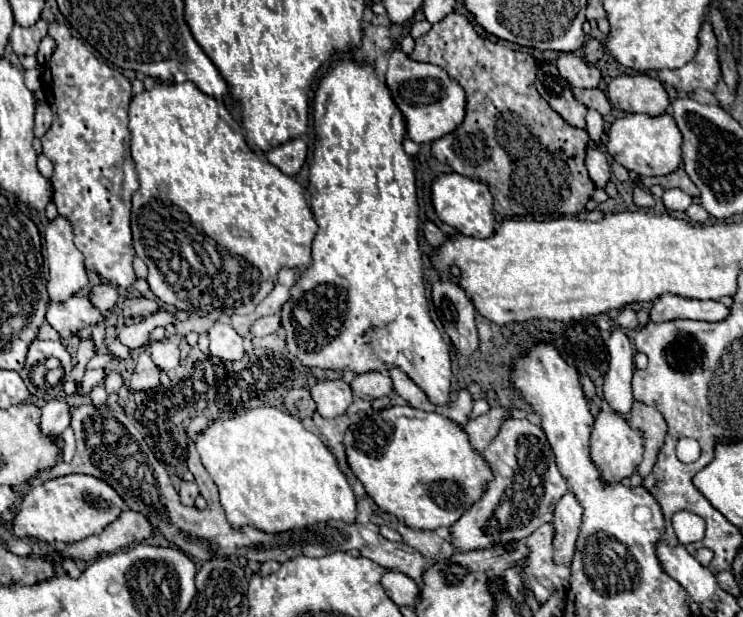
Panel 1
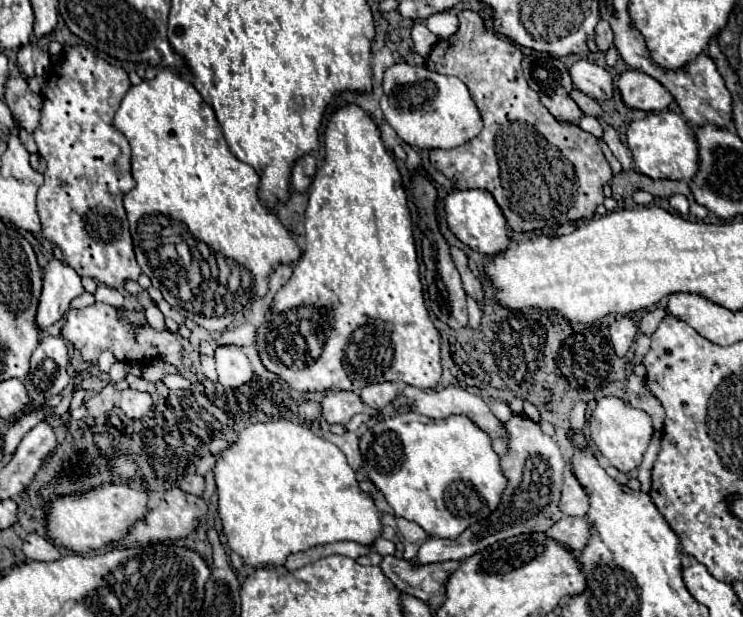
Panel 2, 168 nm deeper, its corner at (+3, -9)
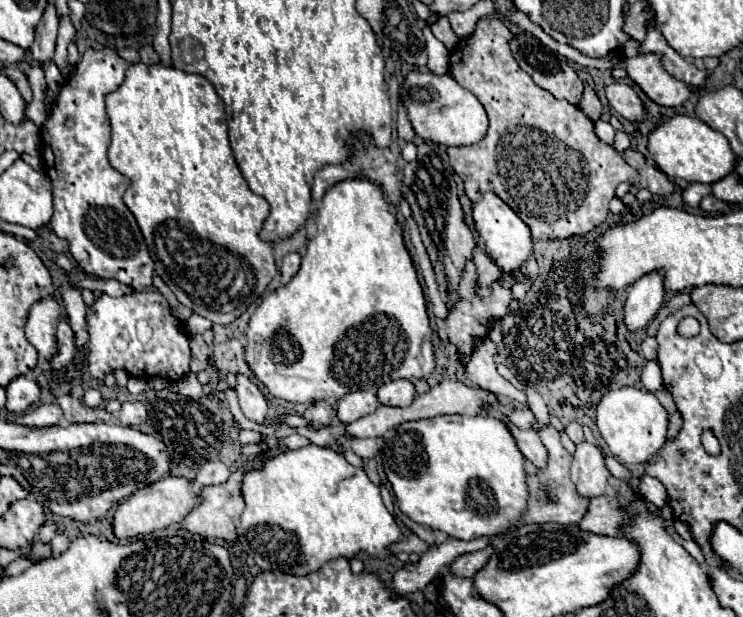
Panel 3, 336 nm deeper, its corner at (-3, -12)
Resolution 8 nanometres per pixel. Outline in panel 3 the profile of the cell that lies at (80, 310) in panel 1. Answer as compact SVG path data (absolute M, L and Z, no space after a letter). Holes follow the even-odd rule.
M135 292L131 296L113 298L103 294L91 306L89 322L89 372L103 380L111 370L125 370L137 378L161 376L165 380L181 380L189 374L191 348L189 336L183 332L181 322L173 316L165 296L159 292Z

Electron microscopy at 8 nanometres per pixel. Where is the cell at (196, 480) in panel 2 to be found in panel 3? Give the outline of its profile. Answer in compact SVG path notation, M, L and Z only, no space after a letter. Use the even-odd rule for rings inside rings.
M209 460L201 466L197 472L195 482L199 486L211 486L211 484L223 484L231 476L231 470L221 460Z

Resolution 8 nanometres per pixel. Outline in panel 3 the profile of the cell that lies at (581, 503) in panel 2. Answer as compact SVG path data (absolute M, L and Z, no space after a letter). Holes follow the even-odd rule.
M589 442L577 444L571 466L571 480L575 482L579 494L587 498L605 494L609 476L611 472L605 466L605 456L601 448Z

